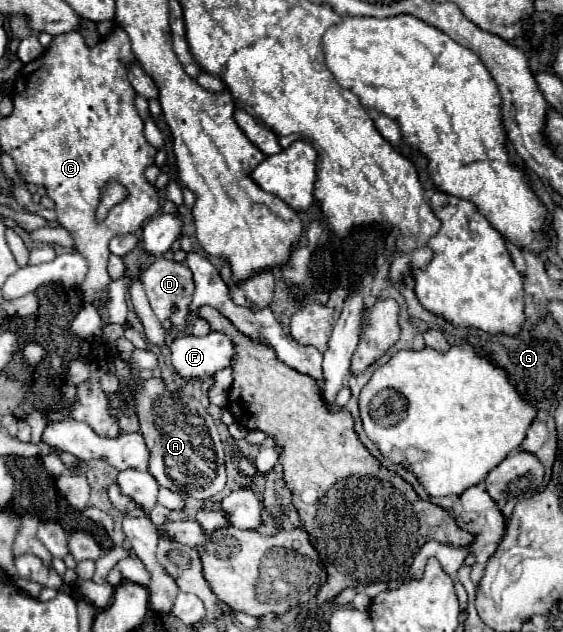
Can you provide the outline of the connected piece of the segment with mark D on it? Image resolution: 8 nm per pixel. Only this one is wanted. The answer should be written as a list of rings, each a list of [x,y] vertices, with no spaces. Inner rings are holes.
[[[158,257],[150,267],[146,267],[142,271],[140,281],[144,285],[144,291],[148,295],[148,303],[150,303],[152,311],[156,313],[156,317],[160,321],[170,321],[170,325],[176,329],[184,329],[186,317],[188,317],[188,305],[192,301],[192,291],[194,291],[192,273],[188,271],[188,267],[184,263],[176,263],[176,261]]]

